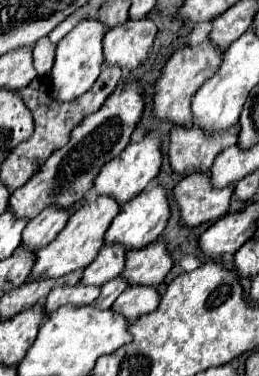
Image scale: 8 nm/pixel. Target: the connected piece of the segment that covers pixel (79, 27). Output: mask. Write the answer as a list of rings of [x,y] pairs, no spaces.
[[[83,19],[79,21],[59,43],[57,43],[57,57],[51,71],[51,83],[53,83],[53,97],[57,101],[71,101],[79,95],[87,93],[93,83],[97,81],[101,67],[103,67],[103,49],[101,41],[107,33],[107,27],[99,19]]]

